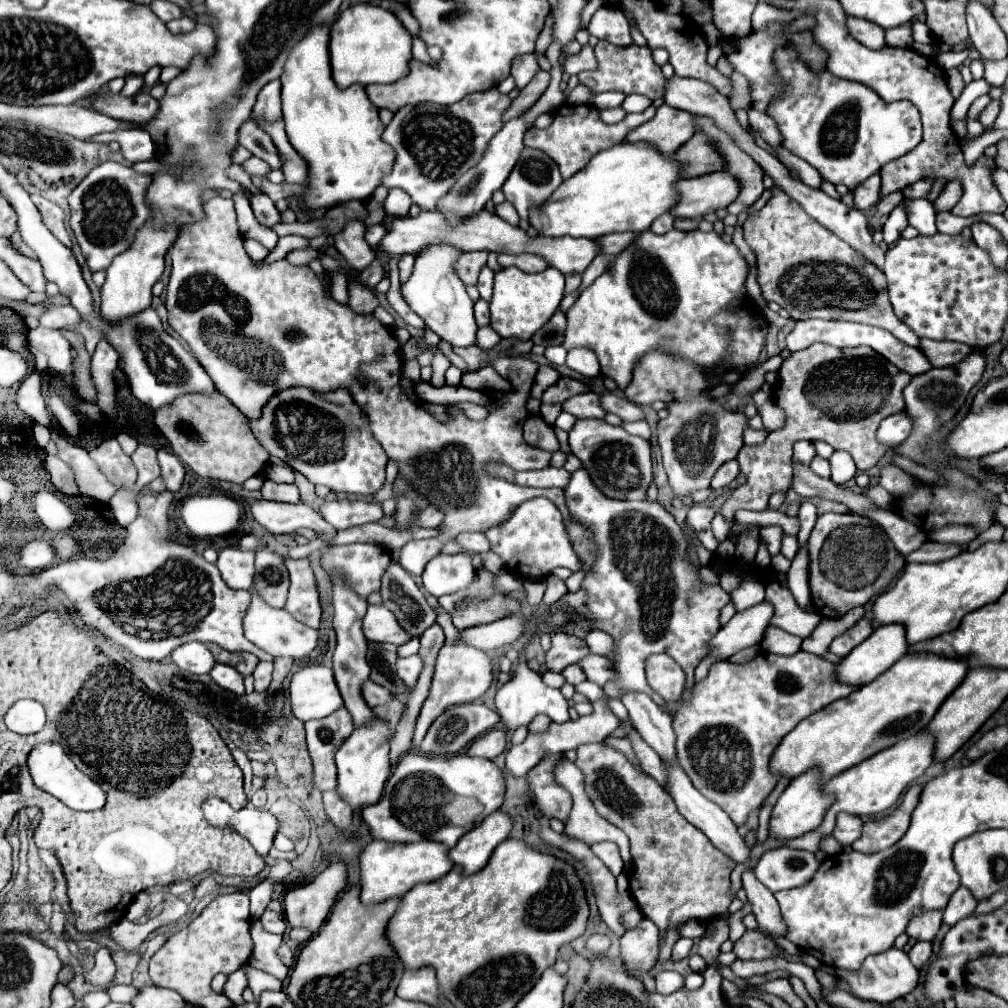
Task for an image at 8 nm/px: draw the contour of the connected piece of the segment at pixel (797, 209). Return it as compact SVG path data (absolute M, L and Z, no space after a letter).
M773 186L771 200L759 212L747 216L743 230L745 230L745 242L751 246L751 250L757 256L757 282L761 286L763 298L767 302L777 302L781 308L789 310L793 320L821 318L821 320L861 322L889 330L895 338L899 338L909 346L919 346L917 334L907 324L901 324L901 320L897 320L893 306L889 304L883 272L877 270L873 264L865 262L865 258L859 252L855 252L847 242L843 242L839 236L825 230L795 200L791 200L785 192L781 192L781 188Z

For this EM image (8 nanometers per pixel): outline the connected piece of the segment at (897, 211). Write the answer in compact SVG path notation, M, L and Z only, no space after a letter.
M903 198L889 214L885 226L883 226L883 240L887 244L893 244L895 240L901 238L901 232L909 226L907 222L907 214L905 214L905 204L907 204L907 198Z

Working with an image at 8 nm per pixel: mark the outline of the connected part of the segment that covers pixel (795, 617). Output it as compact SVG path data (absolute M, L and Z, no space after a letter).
M765 570L765 600L771 602L775 610L769 626L781 628L789 634L807 638L821 620L815 612L803 612L787 588L783 588L777 580L769 580L767 570Z

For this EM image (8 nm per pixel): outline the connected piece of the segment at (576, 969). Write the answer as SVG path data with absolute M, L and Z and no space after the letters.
M569 944L561 946L559 950L559 958L563 958L569 964L569 970L565 974L567 978L567 986L565 986L565 1004L569 1004L577 992L577 988L581 988L581 984L585 982L585 976L591 968L589 960L581 954L577 954Z

